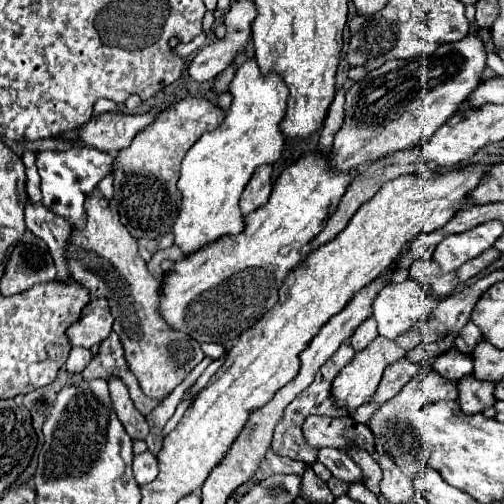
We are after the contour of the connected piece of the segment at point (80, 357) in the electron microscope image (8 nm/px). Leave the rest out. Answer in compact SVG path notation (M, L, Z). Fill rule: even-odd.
M74 347L74 349L70 351L68 361L66 361L66 369L68 369L70 373L82 373L84 367L88 367L88 363L90 363L92 357L94 357L94 355L92 355L90 349Z

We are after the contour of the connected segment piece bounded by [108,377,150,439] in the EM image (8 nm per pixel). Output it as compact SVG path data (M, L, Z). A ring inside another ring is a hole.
M112 377L112 381L108 381L108 385L110 385L110 397L112 397L114 411L116 411L118 419L122 421L126 433L132 439L146 439L146 435L150 433L150 427L148 427L146 419L140 415L140 411L134 407L126 385L116 377Z

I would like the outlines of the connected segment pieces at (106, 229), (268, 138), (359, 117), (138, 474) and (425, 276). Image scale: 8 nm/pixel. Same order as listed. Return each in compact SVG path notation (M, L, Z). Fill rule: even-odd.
M98 189L86 199L86 213L88 225L84 229L72 229L72 243L68 247L70 273L92 297L108 299L114 315L114 331L124 345L132 373L138 377L140 387L148 397L162 399L204 359L202 347L192 337L170 329L168 323L164 323L158 309L162 281L152 277L146 269L146 261L138 255L136 239L120 223L116 207L108 203Z
M250 57L238 67L228 91L232 95L232 105L222 125L204 133L182 159L178 179L182 205L172 233L176 245L184 253L194 253L222 235L234 235L244 229L242 213L238 209L240 195L258 167L274 165L280 159L286 143L280 121L286 115L288 89L280 89L280 75L276 71L264 75L254 57Z
M478 31L458 43L444 43L432 55L410 61L388 61L352 83L346 93L344 123L334 137L334 167L348 171L388 153L430 139L480 85L486 67L486 45Z
M144 451L134 457L134 477L138 485L146 485L154 481L158 475L158 461L150 451Z
M434 259L414 261L414 265L410 267L410 277L414 281L418 281L422 287L430 289L438 297L450 295L454 291L454 287L458 285L456 273L440 271L440 265L436 265Z

